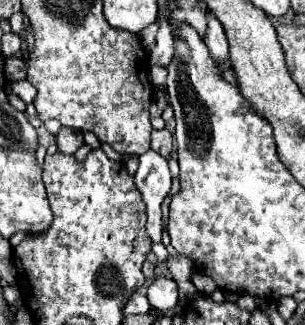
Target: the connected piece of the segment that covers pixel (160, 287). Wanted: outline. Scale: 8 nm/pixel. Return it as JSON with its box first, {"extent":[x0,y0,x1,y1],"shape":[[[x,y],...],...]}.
{"extent":[147,277,177,309],"shape":[[[157,277],[147,289],[147,299],[155,309],[171,309],[177,305],[177,285],[173,279]]]}

